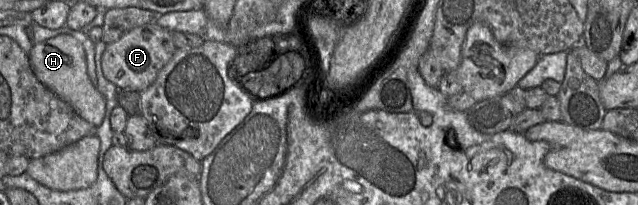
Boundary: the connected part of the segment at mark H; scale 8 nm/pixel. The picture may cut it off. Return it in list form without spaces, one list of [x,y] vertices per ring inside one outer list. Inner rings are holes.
[[[67,34],[57,35],[33,45],[28,57],[35,76],[45,87],[71,105],[84,120],[97,127],[102,123],[105,99],[88,76],[86,54],[77,39]]]

